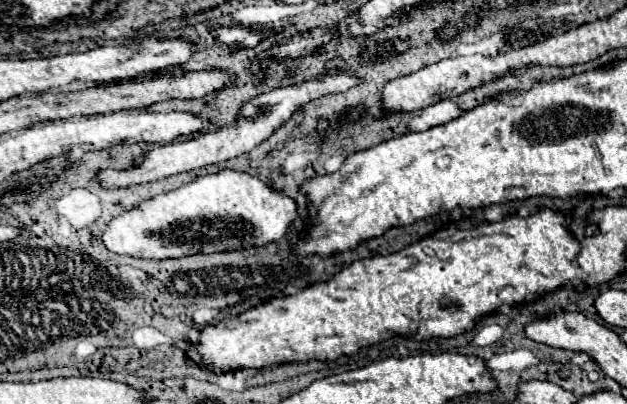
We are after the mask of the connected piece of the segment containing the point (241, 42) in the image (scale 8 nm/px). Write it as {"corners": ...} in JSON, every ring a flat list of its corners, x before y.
{"corners":[[233,25,233,27,217,27,213,29,213,39,231,51,239,49,255,49,261,41,265,41,271,35,281,35,283,27,273,27,273,29,251,29,243,25]]}

